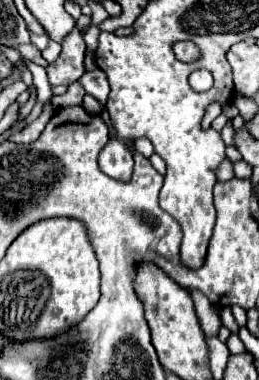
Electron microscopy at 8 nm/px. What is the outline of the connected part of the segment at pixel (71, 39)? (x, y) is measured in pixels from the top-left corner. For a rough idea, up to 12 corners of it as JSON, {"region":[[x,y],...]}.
{"region":[[75,28],[47,66],[51,86],[69,86],[85,72],[85,42]]}

